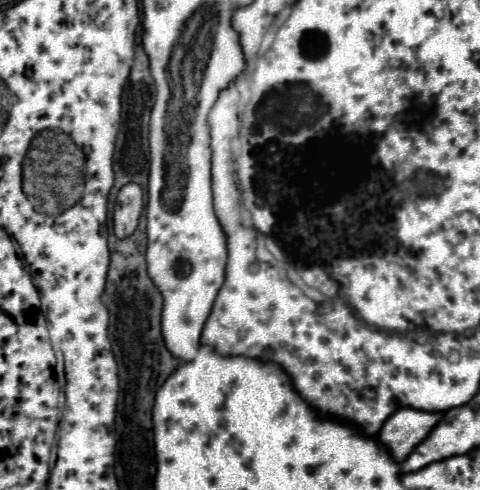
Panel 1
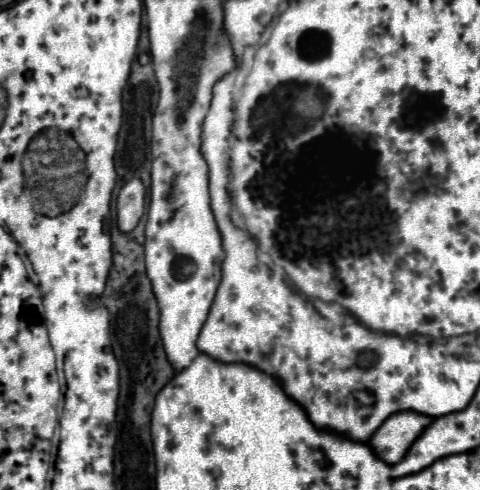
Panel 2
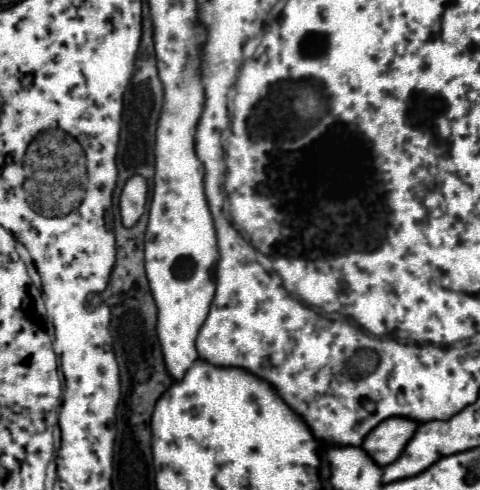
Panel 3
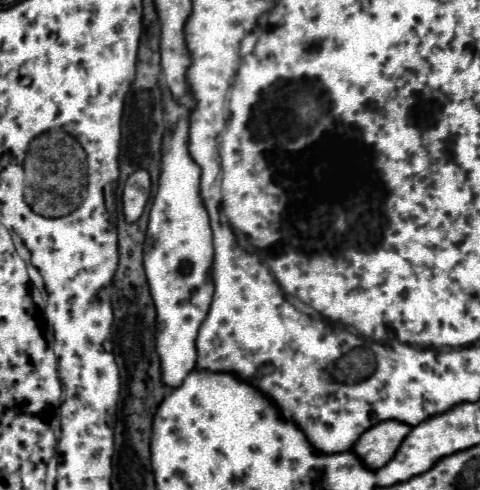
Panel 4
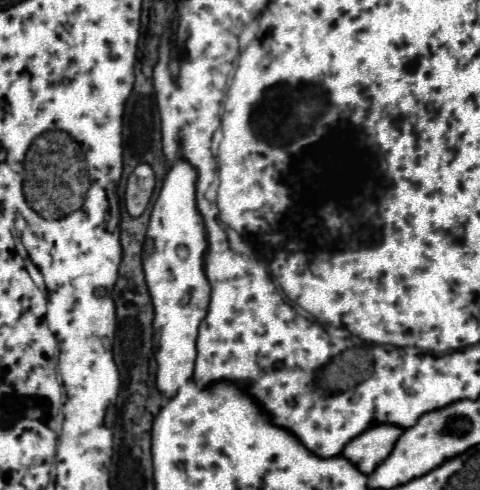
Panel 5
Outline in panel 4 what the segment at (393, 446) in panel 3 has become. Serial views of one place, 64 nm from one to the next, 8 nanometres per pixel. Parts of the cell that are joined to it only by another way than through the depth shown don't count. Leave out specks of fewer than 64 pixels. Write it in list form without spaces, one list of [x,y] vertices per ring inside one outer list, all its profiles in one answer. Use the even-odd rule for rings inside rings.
[[[398,420],[380,422],[364,432],[364,436],[360,436],[360,440],[356,442],[356,448],[352,450],[368,468],[378,470],[392,460],[410,430],[412,428],[408,424]]]

